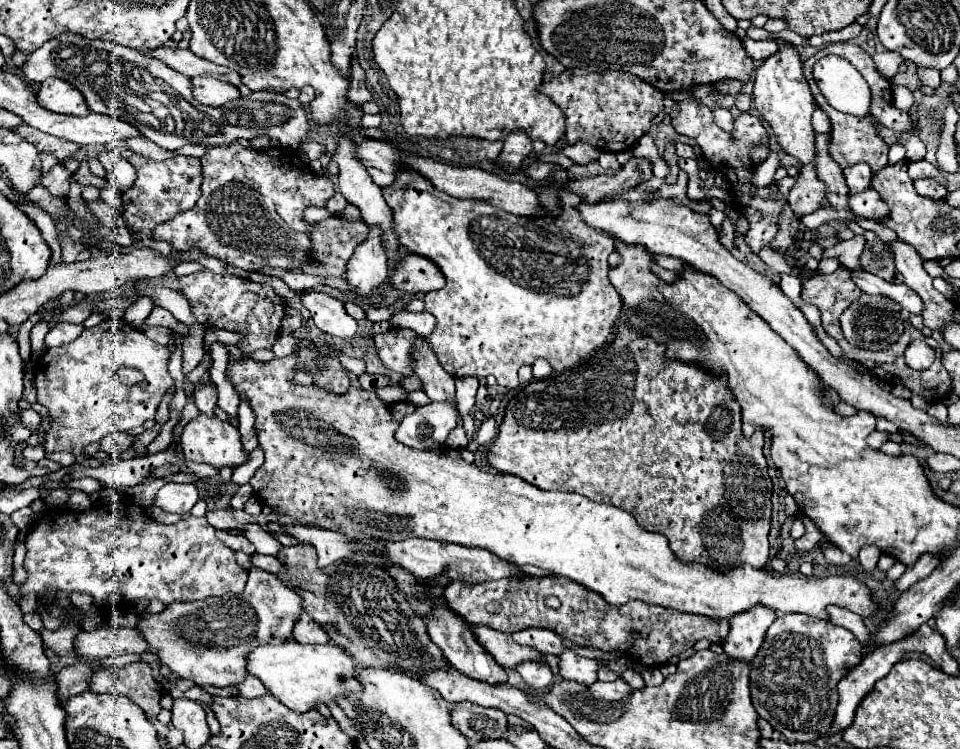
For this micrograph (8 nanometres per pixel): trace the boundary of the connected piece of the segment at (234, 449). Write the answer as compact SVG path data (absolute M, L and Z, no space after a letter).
M199 413L199 417L195 417L193 421L189 421L183 427L181 449L183 449L185 459L195 461L195 463L209 463L209 465L213 465L217 469L221 469L221 467L237 467L237 465L247 461L247 453L241 449L239 431L231 423L221 421L217 417L207 417L203 413Z

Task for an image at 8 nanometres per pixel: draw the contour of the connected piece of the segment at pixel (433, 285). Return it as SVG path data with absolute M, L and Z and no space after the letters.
M405 255L395 263L387 285L409 295L425 295L443 287L445 279L439 273L439 267L435 267L435 263L429 259L419 255Z

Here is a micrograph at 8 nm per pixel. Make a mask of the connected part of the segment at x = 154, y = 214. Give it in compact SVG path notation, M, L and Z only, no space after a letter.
M137 153L129 157L129 163L137 169L139 177L135 185L121 197L125 203L123 217L127 225L137 231L137 239L141 237L151 239L151 231L155 225L173 219L177 213L191 209L197 203L201 195L201 163L197 157L183 157L183 155L157 163Z

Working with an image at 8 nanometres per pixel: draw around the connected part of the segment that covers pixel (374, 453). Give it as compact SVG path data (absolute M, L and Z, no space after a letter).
M291 353L289 357L275 357L273 361L267 363L257 363L251 359L243 359L243 361L229 361L227 365L227 377L233 383L233 389L239 393L239 399L247 399L249 407L255 413L255 431L257 431L257 439L259 439L259 447L265 453L265 463L257 469L257 473L251 477L251 487L253 493L265 503L269 505L275 513L279 515L291 515L295 517L299 523L305 525L313 525L313 527L321 527L321 529L331 529L331 531L339 531L345 533L351 539L385 539L385 541L403 541L409 537L423 537L423 539L437 539L437 541L445 541L445 543L457 543L457 545L465 545L465 547L479 547L479 549L487 549L491 553L495 553L497 557L515 563L515 565L535 565L541 569L551 571L553 575L559 577L567 577L575 583L581 583L583 587L599 593L605 597L607 603L611 605L625 605L627 601L643 601L649 605L659 605L659 607L667 607L667 609L675 609L675 611L683 611L683 613L695 613L695 615L703 615L703 617L711 617L711 619L731 619L737 613L749 611L755 605L763 605L769 607L777 613L805 613L811 615L815 619L825 619L829 621L829 613L827 607L829 605L837 605L843 609L849 609L861 617L873 617L875 611L879 609L879 605L875 603L871 591L853 575L827 575L827 577L803 577L803 575L779 575L771 569L755 569L755 567L735 567L727 573L719 573L719 571L711 571L705 565L699 563L683 563L679 561L673 551L669 549L667 539L661 533L649 533L645 529L641 529L635 521L635 517L631 517L627 511L607 505L607 503L597 503L591 501L583 495L577 493L555 493L555 491L541 491L533 485L529 485L527 481L523 481L521 477L513 477L507 473L487 473L481 471L479 467L475 467L473 463L467 463L457 449L451 447L437 447L431 449L427 453L415 451L411 447L405 447L401 443L395 441L395 429L399 427L399 421L393 419L393 415L389 413L387 405L373 393L373 391L365 391L365 389L355 389L351 387L345 395L335 395L331 391L323 391L319 387L305 387L305 385L295 385L293 383L293 375L297 371L297 355Z

